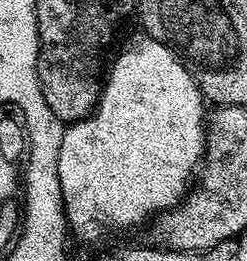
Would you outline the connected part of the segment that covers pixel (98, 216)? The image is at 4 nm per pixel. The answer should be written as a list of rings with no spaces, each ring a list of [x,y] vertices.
[[[141,36],[142,38],[138,38],[134,43],[131,44],[130,47],[127,48],[126,51],[123,52],[122,55],[119,56],[118,59],[114,62],[114,67],[109,67],[108,73],[104,78],[104,85],[102,88],[102,94],[98,97],[98,105],[94,107],[93,112],[88,115],[87,118],[82,118],[79,122],[69,123],[63,129],[62,139],[60,140],[60,156],[58,157],[58,179],[60,180],[60,192],[62,193],[62,207],[66,210],[66,225],[68,227],[69,233],[71,235],[74,234],[79,238],[82,242],[98,242],[102,237],[105,236],[109,230],[126,230],[129,226],[142,226],[151,221],[155,216],[162,214],[166,210],[172,210],[178,207],[182,203],[182,199],[186,197],[188,191],[192,186],[192,179],[195,177],[196,171],[199,169],[200,163],[203,161],[204,155],[206,153],[206,128],[208,125],[207,119],[204,117],[204,110],[202,114],[202,106],[204,107],[204,99],[200,91],[198,91],[198,86],[194,82],[194,77],[186,71],[186,65],[182,63],[182,59],[178,57],[174,51],[170,50],[164,44],[160,44],[156,39],[149,36]]]

